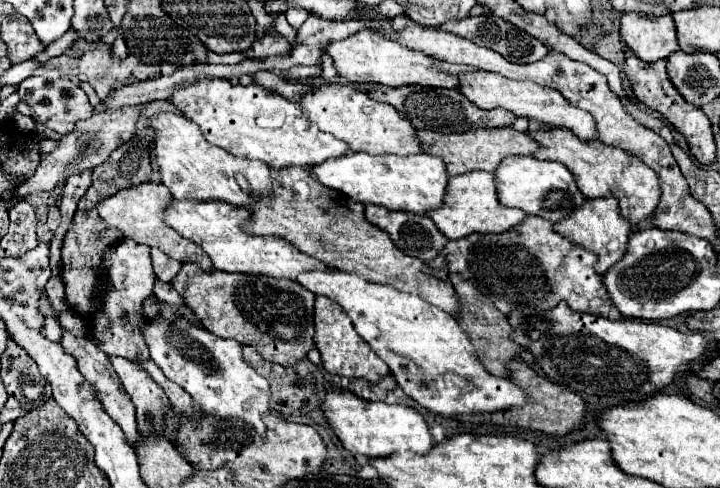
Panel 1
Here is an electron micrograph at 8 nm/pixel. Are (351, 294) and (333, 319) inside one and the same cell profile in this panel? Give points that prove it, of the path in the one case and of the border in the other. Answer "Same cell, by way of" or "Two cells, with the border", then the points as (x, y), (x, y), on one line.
Two cells, with the border (316, 296), (324, 295), (343, 309), (344, 314), (351, 318), (355, 331), (387, 363), (390, 374)

